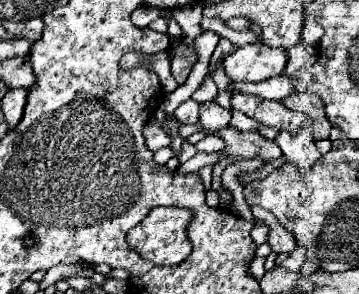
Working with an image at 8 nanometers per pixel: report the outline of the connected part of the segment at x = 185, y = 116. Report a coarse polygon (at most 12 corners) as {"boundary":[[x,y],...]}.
{"boundary":[[190,98],[176,108],[180,124],[196,124],[200,104]]}

